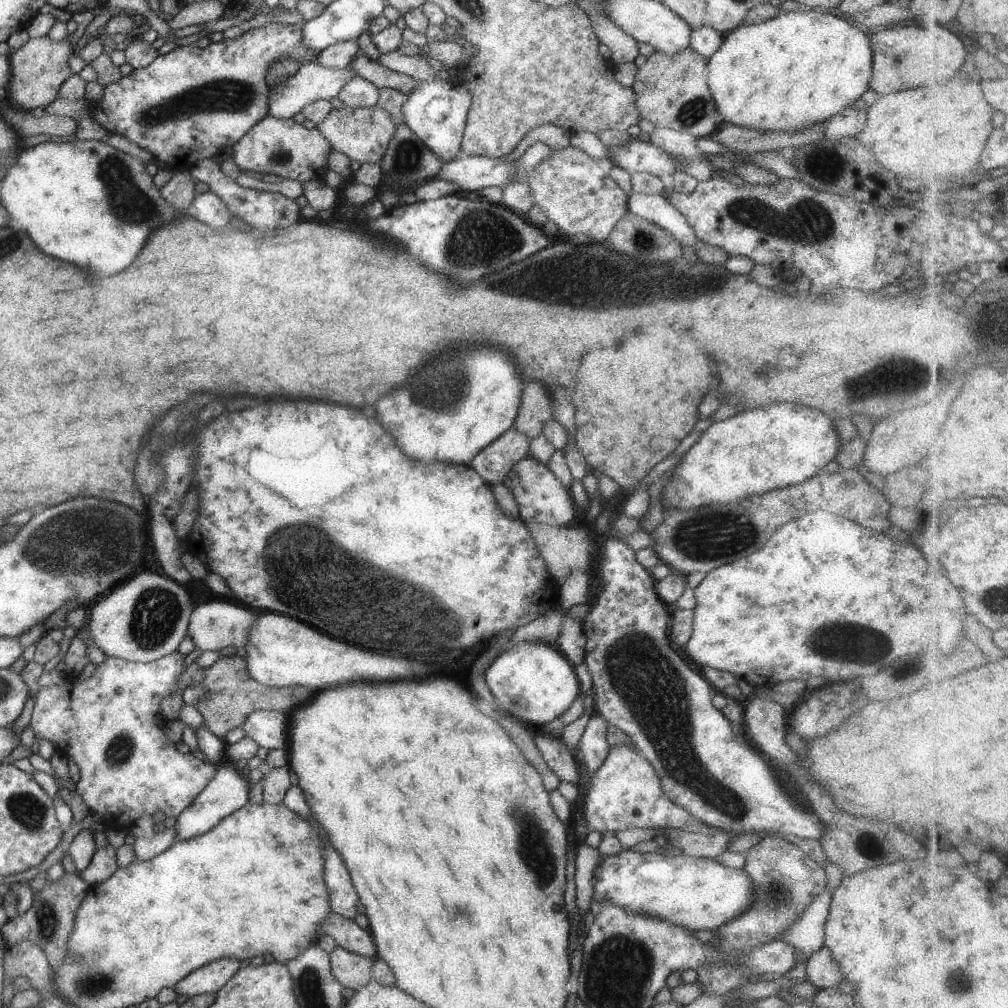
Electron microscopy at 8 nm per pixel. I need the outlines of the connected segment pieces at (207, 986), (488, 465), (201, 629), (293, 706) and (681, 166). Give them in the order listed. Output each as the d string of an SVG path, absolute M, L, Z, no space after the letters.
M217 959L188 974L175 985L174 989L176 993L189 997L201 993L217 993L241 968L242 964L244 963L237 959Z
M511 428L480 450L470 465L492 486L502 482L508 471L514 468L514 464L530 456L529 452L528 438Z
M212 600L204 602L199 606L194 607L191 617L189 618L189 625L187 626L187 635L190 636L192 642L200 650L217 650L222 648L240 648L245 647L248 642L248 634L250 628L256 624L258 616L248 607L238 606L232 602L224 600Z
M237 654L220 657L212 666L206 668L202 684L208 693L198 702L197 709L204 718L207 730L220 739L224 739L228 731L241 727L255 711L263 709L290 714L306 705L314 696L312 690L304 686L269 688L256 682L246 668L246 659Z
M656 129L650 134L650 142L654 147L660 151L668 154L676 163L677 168L685 174L688 174L696 181L706 181L714 176L714 170L711 168L711 161L709 158L698 150L696 145L697 139L683 131L676 131L675 129Z

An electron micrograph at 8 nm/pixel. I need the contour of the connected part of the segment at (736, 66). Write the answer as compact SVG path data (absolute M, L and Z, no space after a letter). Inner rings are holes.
M800 8L794 12L779 13L775 18L766 20L759 24L741 23L739 27L729 31L723 38L722 45L718 51L707 62L708 77L707 84L711 89L712 97L717 105L717 111L721 117L721 122L741 125L752 129L766 129L767 131L798 131L804 126L814 123L826 123L828 119L835 116L842 108L853 106L856 99L860 99L864 92L869 90L873 66L873 50L871 40L868 36L858 30L856 26L848 24L846 20L828 14L820 9Z

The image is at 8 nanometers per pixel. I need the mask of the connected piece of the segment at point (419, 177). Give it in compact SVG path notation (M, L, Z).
M398 124L380 164L386 180L406 188L435 178L442 166L438 158L406 124Z

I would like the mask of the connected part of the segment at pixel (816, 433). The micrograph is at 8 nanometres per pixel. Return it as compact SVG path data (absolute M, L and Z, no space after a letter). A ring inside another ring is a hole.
M795 403L748 408L732 418L712 423L702 432L698 442L682 457L682 461L662 477L661 503L666 508L690 509L709 503L737 502L748 496L784 489L821 474L826 465L835 461L840 448L841 440L835 424L828 415L814 408Z

